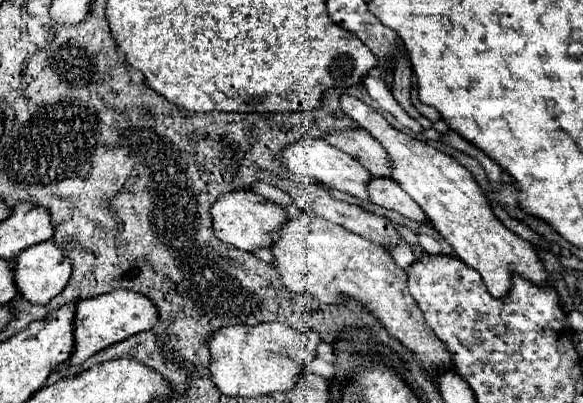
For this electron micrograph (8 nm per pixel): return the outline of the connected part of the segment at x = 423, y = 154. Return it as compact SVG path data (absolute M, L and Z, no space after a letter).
M341 94L341 108L357 122L357 126L365 128L381 142L389 156L391 178L421 206L433 228L451 244L455 256L481 274L491 296L503 298L511 286L511 274L515 272L535 284L545 284L549 280L535 248L501 224L493 214L485 192L465 166L437 148L395 130L375 108L349 94Z

